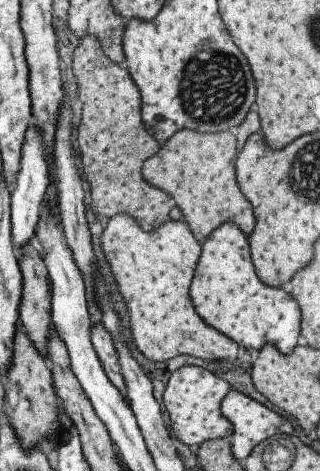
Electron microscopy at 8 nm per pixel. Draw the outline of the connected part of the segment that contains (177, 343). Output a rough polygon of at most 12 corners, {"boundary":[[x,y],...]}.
{"boundary":[[185,223],[100,235],[143,357],[232,362],[242,350],[193,309],[200,254]]}

